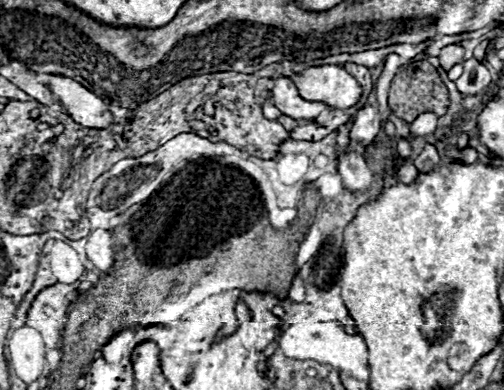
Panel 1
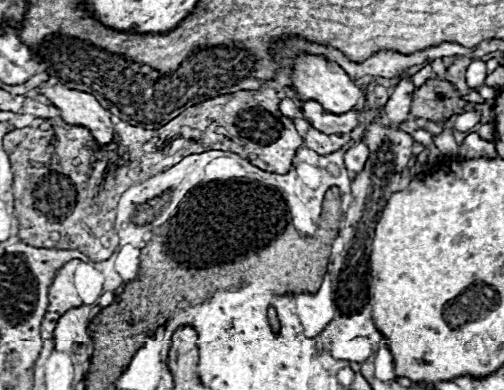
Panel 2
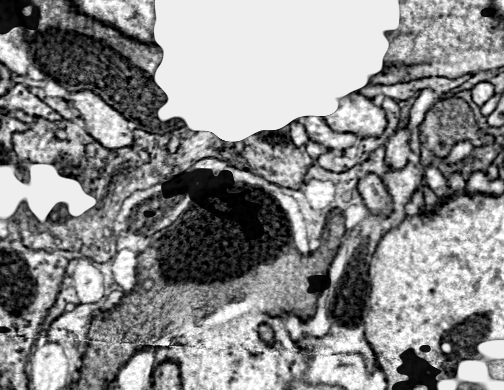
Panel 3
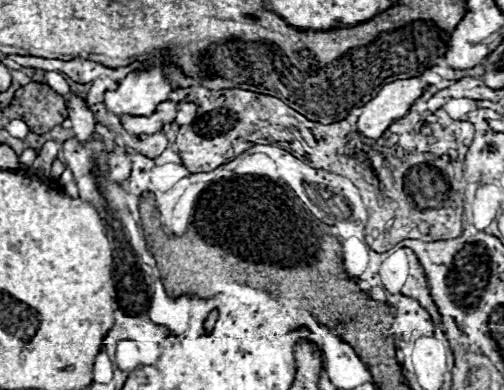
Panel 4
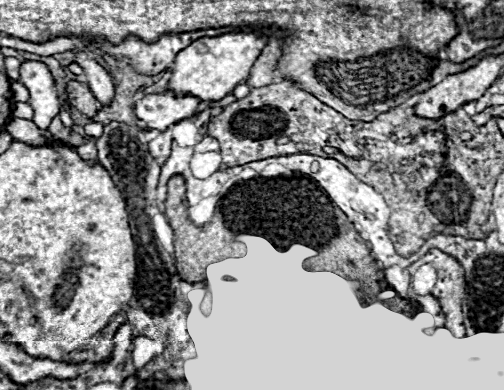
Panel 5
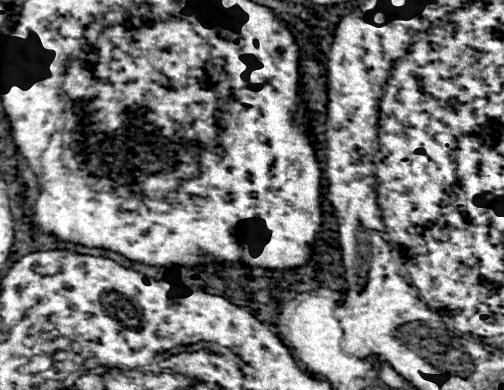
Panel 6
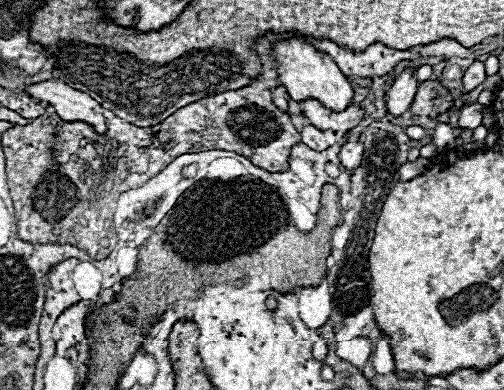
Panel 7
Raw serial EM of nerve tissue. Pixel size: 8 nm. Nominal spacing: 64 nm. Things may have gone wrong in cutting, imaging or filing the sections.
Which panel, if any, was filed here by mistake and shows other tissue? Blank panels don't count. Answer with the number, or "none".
6

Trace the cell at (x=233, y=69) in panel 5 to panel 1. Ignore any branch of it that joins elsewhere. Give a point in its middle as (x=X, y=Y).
(x=333, y=86)

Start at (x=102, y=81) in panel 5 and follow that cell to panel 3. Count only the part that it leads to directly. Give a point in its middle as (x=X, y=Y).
(x=398, y=146)

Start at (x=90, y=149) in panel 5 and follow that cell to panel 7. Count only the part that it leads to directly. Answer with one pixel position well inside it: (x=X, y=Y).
(x=409, y=170)

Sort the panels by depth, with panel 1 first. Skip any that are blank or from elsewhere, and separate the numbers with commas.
1, 3, 4, 2, 7, 5

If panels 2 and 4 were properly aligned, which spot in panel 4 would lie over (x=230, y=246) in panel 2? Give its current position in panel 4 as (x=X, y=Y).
(x=252, y=242)

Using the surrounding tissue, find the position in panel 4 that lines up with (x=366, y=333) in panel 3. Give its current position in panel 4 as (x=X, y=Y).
(x=112, y=319)

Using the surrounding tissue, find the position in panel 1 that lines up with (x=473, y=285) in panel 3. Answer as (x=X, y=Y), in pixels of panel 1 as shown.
(x=449, y=246)

